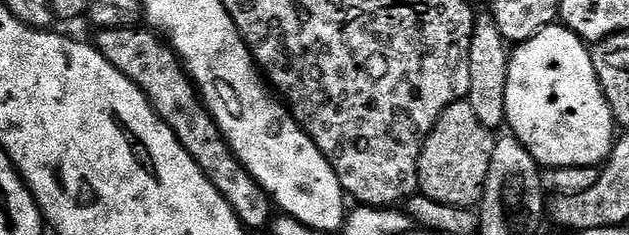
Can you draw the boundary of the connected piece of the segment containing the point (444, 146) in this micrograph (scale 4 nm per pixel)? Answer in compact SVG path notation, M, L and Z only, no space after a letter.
M466 99L453 101L446 109L440 110L437 122L429 133L429 138L424 138L421 147L421 158L417 164L417 184L420 192L432 201L438 201L444 205L454 205L460 209L473 209L480 206L481 196L485 194L485 176L491 166L491 155L495 144L494 130L483 127L475 111L471 111L471 103Z

